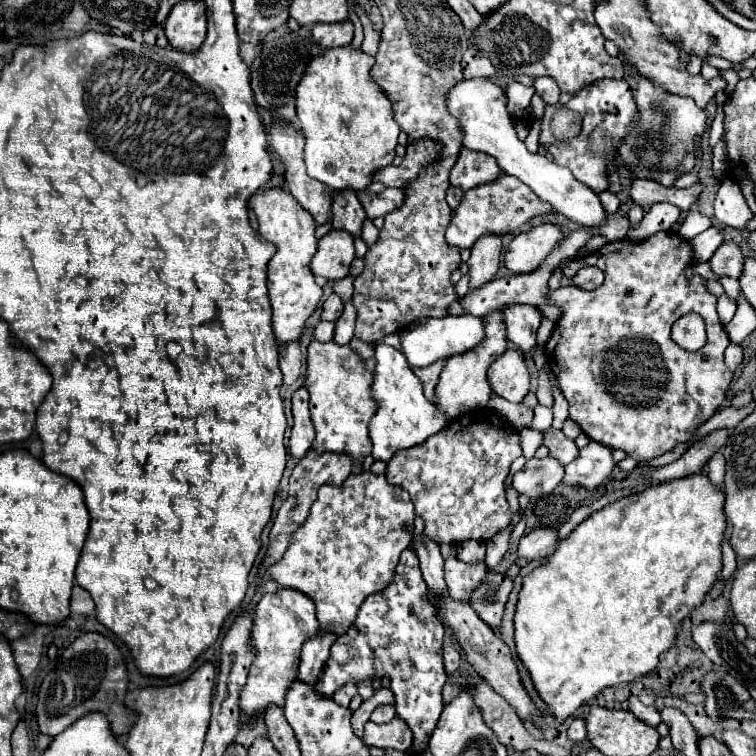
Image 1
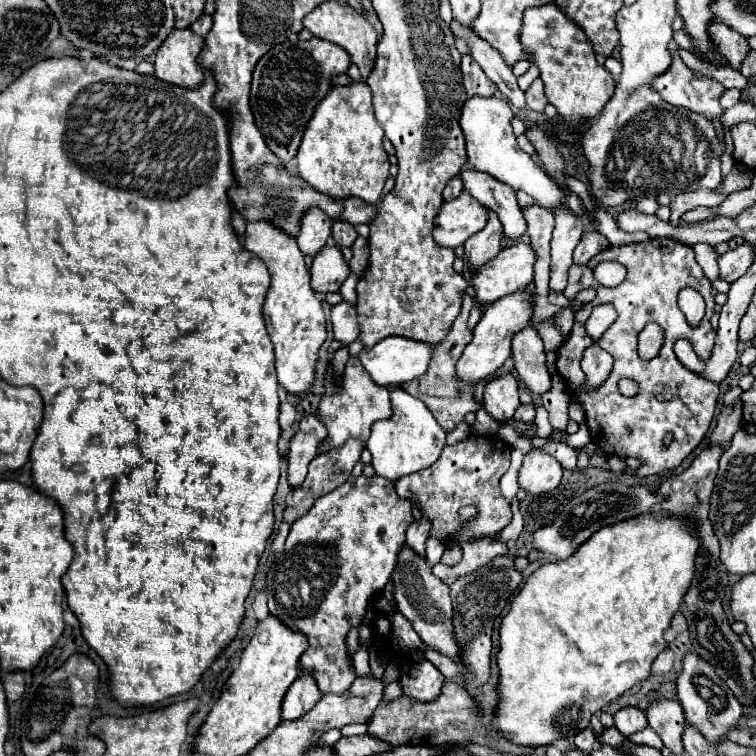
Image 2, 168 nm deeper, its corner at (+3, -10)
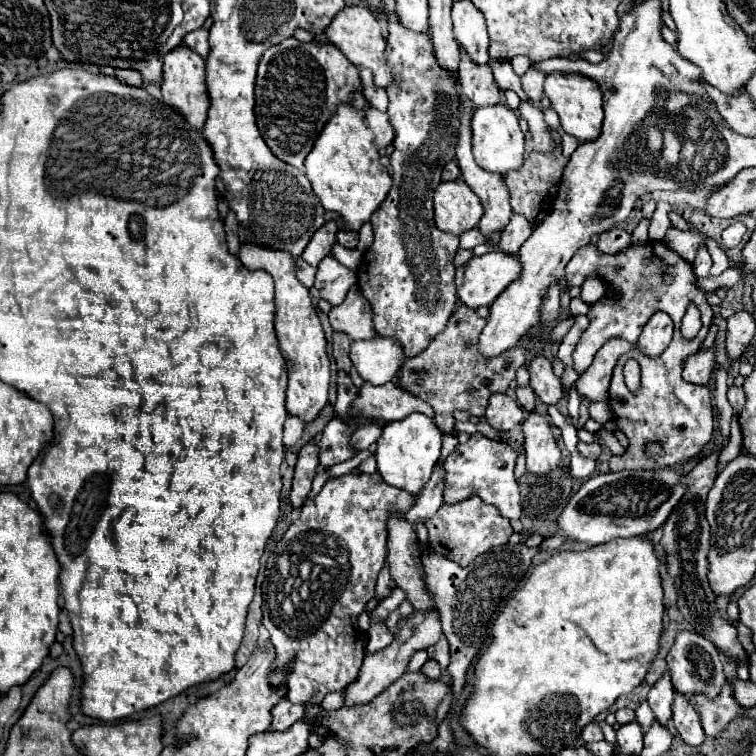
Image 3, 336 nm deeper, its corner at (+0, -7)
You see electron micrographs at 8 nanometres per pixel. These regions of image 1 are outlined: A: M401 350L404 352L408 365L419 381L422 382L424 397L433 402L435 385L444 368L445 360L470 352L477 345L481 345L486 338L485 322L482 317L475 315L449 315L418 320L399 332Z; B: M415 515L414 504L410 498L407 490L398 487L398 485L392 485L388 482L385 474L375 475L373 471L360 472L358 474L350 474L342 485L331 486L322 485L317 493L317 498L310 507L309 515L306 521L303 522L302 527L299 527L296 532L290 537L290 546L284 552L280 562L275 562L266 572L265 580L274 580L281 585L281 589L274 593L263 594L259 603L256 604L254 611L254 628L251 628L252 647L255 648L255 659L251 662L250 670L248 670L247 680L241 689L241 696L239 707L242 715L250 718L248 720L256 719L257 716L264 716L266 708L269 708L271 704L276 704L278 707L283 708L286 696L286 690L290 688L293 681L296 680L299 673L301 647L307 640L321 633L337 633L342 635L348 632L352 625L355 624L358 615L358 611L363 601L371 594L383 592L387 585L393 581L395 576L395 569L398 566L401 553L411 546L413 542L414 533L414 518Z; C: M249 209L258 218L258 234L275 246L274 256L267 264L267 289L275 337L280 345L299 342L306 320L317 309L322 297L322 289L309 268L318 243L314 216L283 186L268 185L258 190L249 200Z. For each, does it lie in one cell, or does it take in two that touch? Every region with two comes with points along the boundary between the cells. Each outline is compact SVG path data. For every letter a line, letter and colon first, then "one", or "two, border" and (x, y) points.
A: two, border (444, 361), (438, 360), (426, 366), (412, 368)
B: two, border (281, 587), (290, 587), (304, 592), (314, 602), (315, 617), (318, 621), (319, 631)
C: one

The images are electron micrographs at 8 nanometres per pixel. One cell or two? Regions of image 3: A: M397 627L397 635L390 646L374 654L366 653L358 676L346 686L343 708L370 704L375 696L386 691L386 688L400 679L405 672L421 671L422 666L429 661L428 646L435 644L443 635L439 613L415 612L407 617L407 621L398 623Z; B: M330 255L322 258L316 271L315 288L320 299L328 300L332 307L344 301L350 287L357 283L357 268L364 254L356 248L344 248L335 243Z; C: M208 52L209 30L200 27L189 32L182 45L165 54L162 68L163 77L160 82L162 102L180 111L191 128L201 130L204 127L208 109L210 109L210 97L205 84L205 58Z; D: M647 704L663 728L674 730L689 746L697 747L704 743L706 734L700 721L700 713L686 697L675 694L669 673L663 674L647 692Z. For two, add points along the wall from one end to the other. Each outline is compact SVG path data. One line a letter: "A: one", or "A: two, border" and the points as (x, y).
A: two, border (426, 649), (418, 649), (409, 658), (406, 666), (407, 670)
B: two, border (331, 255), (343, 264), (354, 271)
C: two, border (182, 43), (197, 52), (204, 59)
D: two, border (676, 694), (671, 707), (670, 724), (672, 729)

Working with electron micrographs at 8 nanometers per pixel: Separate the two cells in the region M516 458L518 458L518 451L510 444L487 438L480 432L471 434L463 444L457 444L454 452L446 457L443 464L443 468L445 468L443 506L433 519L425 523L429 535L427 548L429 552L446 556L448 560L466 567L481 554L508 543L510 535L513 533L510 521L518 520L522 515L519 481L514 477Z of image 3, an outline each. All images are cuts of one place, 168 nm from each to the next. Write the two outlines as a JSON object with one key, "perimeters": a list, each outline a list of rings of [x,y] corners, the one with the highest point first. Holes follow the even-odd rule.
{"perimeters":[[[[480,432],[470,435],[463,444],[458,443],[454,452],[446,457],[443,504],[452,505],[471,496],[481,498],[498,509],[507,520],[518,520],[522,515],[521,492],[515,476],[516,451],[510,444],[487,438]]],[[[476,496],[456,504],[443,504],[437,515],[426,521],[428,530],[428,550],[446,556],[448,560],[466,567],[481,554],[492,548],[508,543],[513,533],[511,522],[500,515],[494,506]]]]}

